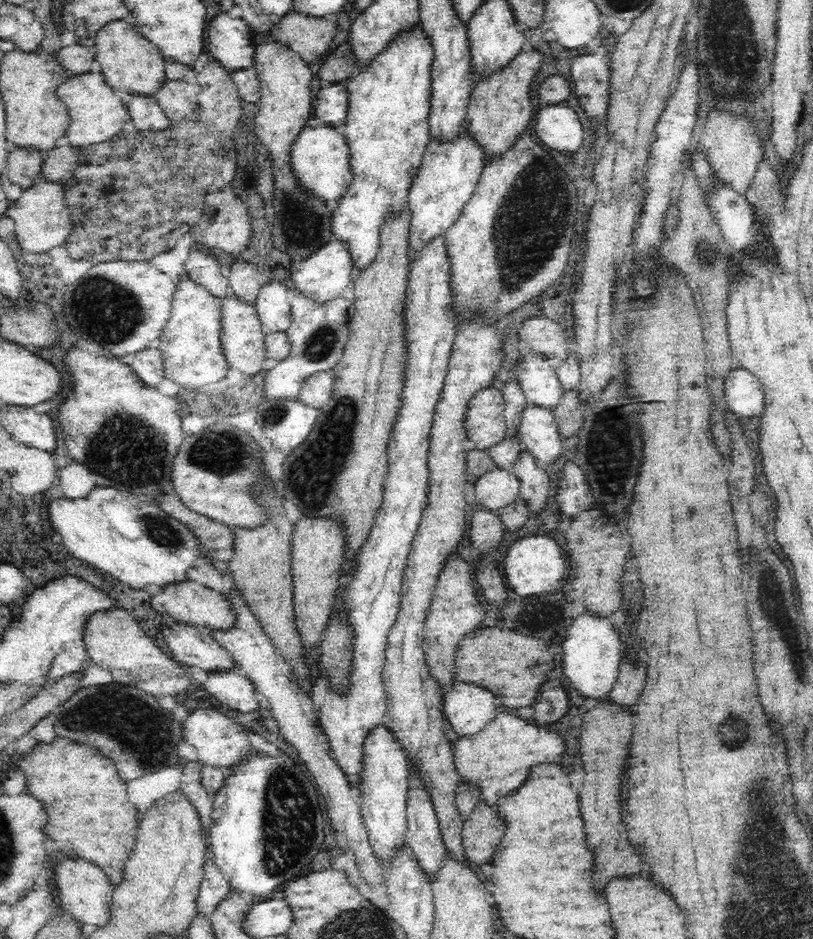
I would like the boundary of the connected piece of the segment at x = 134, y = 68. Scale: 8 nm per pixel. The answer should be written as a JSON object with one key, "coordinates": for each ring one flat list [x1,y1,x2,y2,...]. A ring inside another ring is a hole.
{"coordinates":[[124,20,112,21,97,32,95,59,106,82,117,91,134,95,153,95,167,81,164,57,136,26]]}

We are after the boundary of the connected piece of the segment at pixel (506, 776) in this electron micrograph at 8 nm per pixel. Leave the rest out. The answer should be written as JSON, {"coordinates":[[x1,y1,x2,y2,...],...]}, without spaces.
{"coordinates":[[497,712,482,730,459,736,453,752,455,768,466,783,480,786,481,798,488,804,497,802,526,784,532,768,538,764,552,763,566,750,566,740,561,734,548,730,546,725,523,720,518,716]]}

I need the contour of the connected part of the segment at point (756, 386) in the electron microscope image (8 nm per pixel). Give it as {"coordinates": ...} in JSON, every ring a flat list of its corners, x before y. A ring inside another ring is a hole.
{"coordinates":[[735,364,724,376,724,396,729,412,743,418,762,417,765,394,761,380,746,368]]}

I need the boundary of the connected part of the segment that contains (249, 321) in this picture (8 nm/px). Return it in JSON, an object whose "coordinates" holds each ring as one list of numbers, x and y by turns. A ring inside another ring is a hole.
{"coordinates":[[227,297,222,304,222,346,228,364,250,376,261,374,267,359,266,336,256,310,237,297]]}

